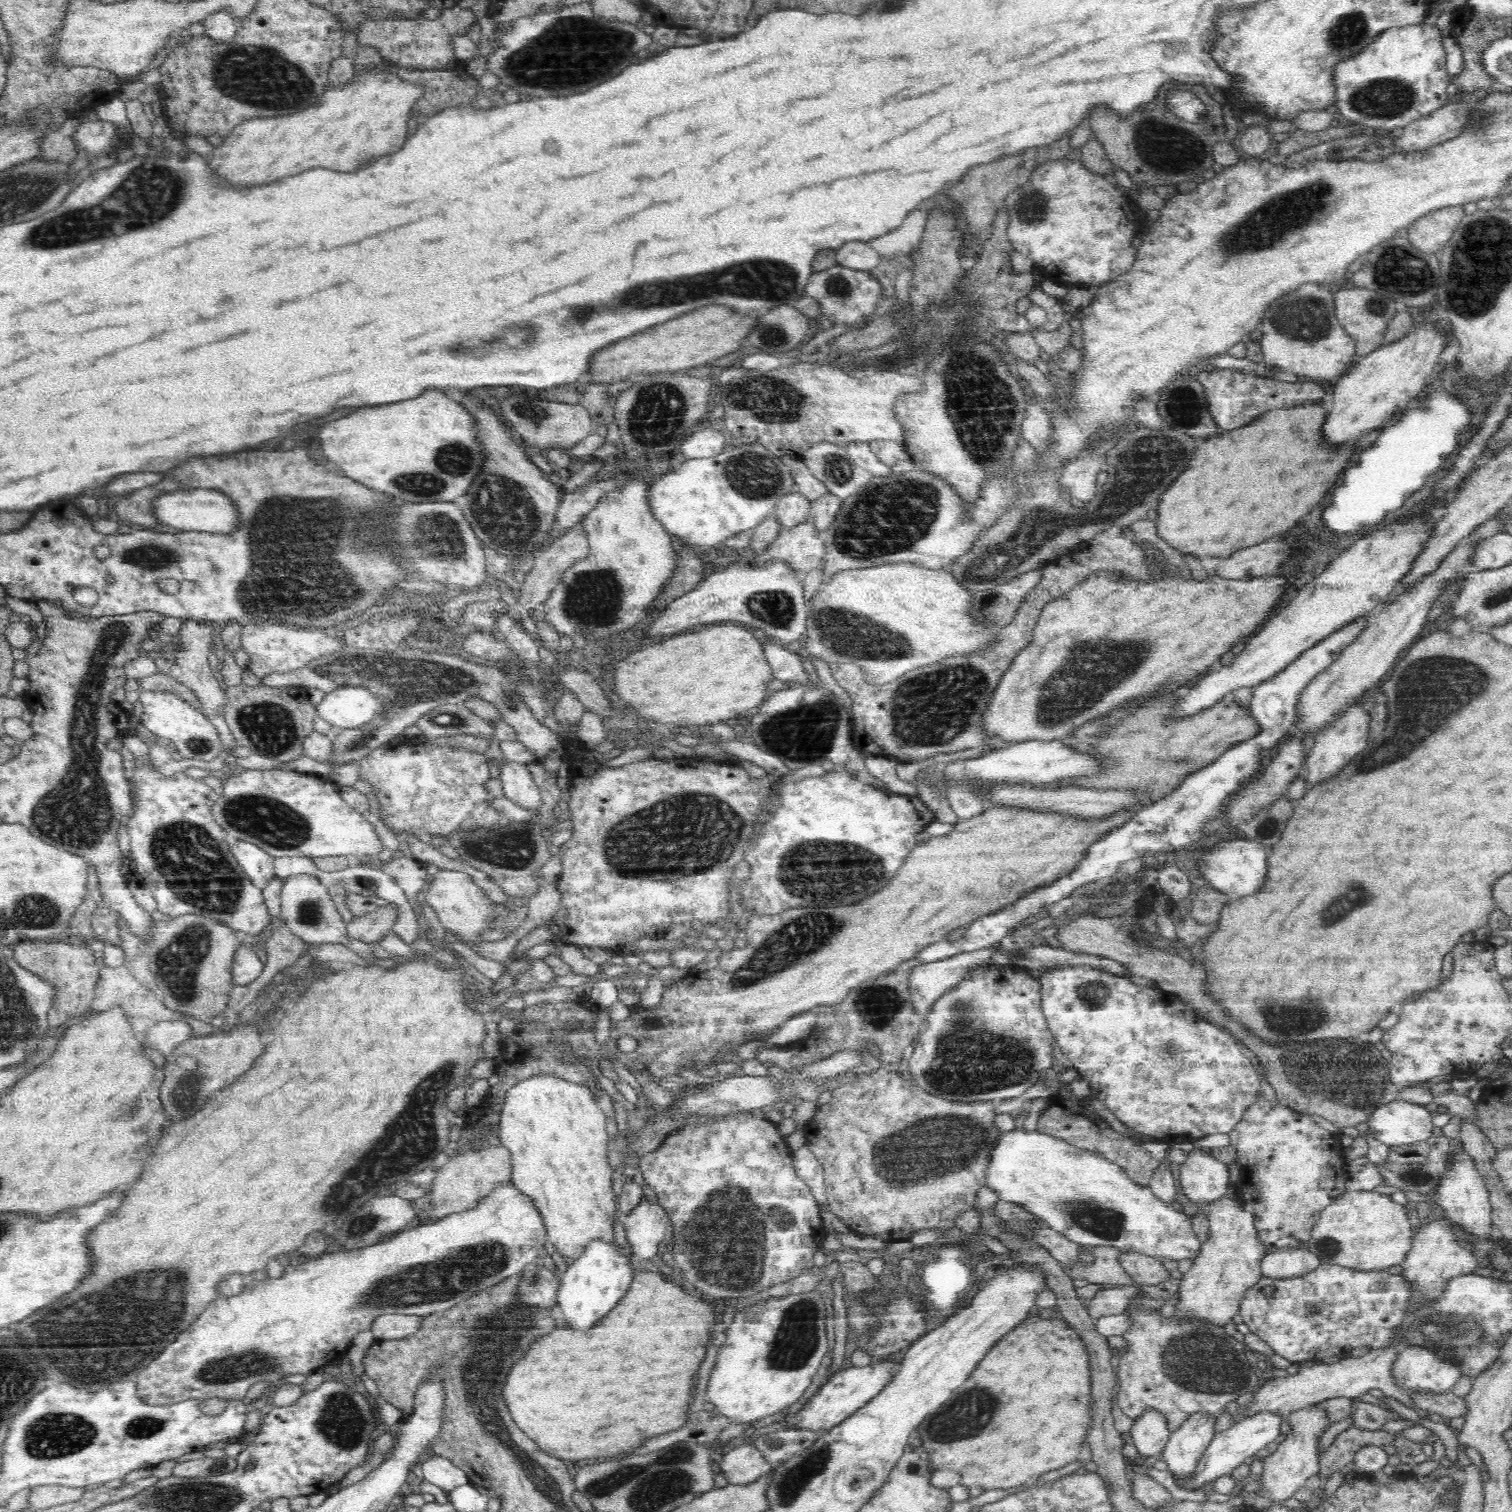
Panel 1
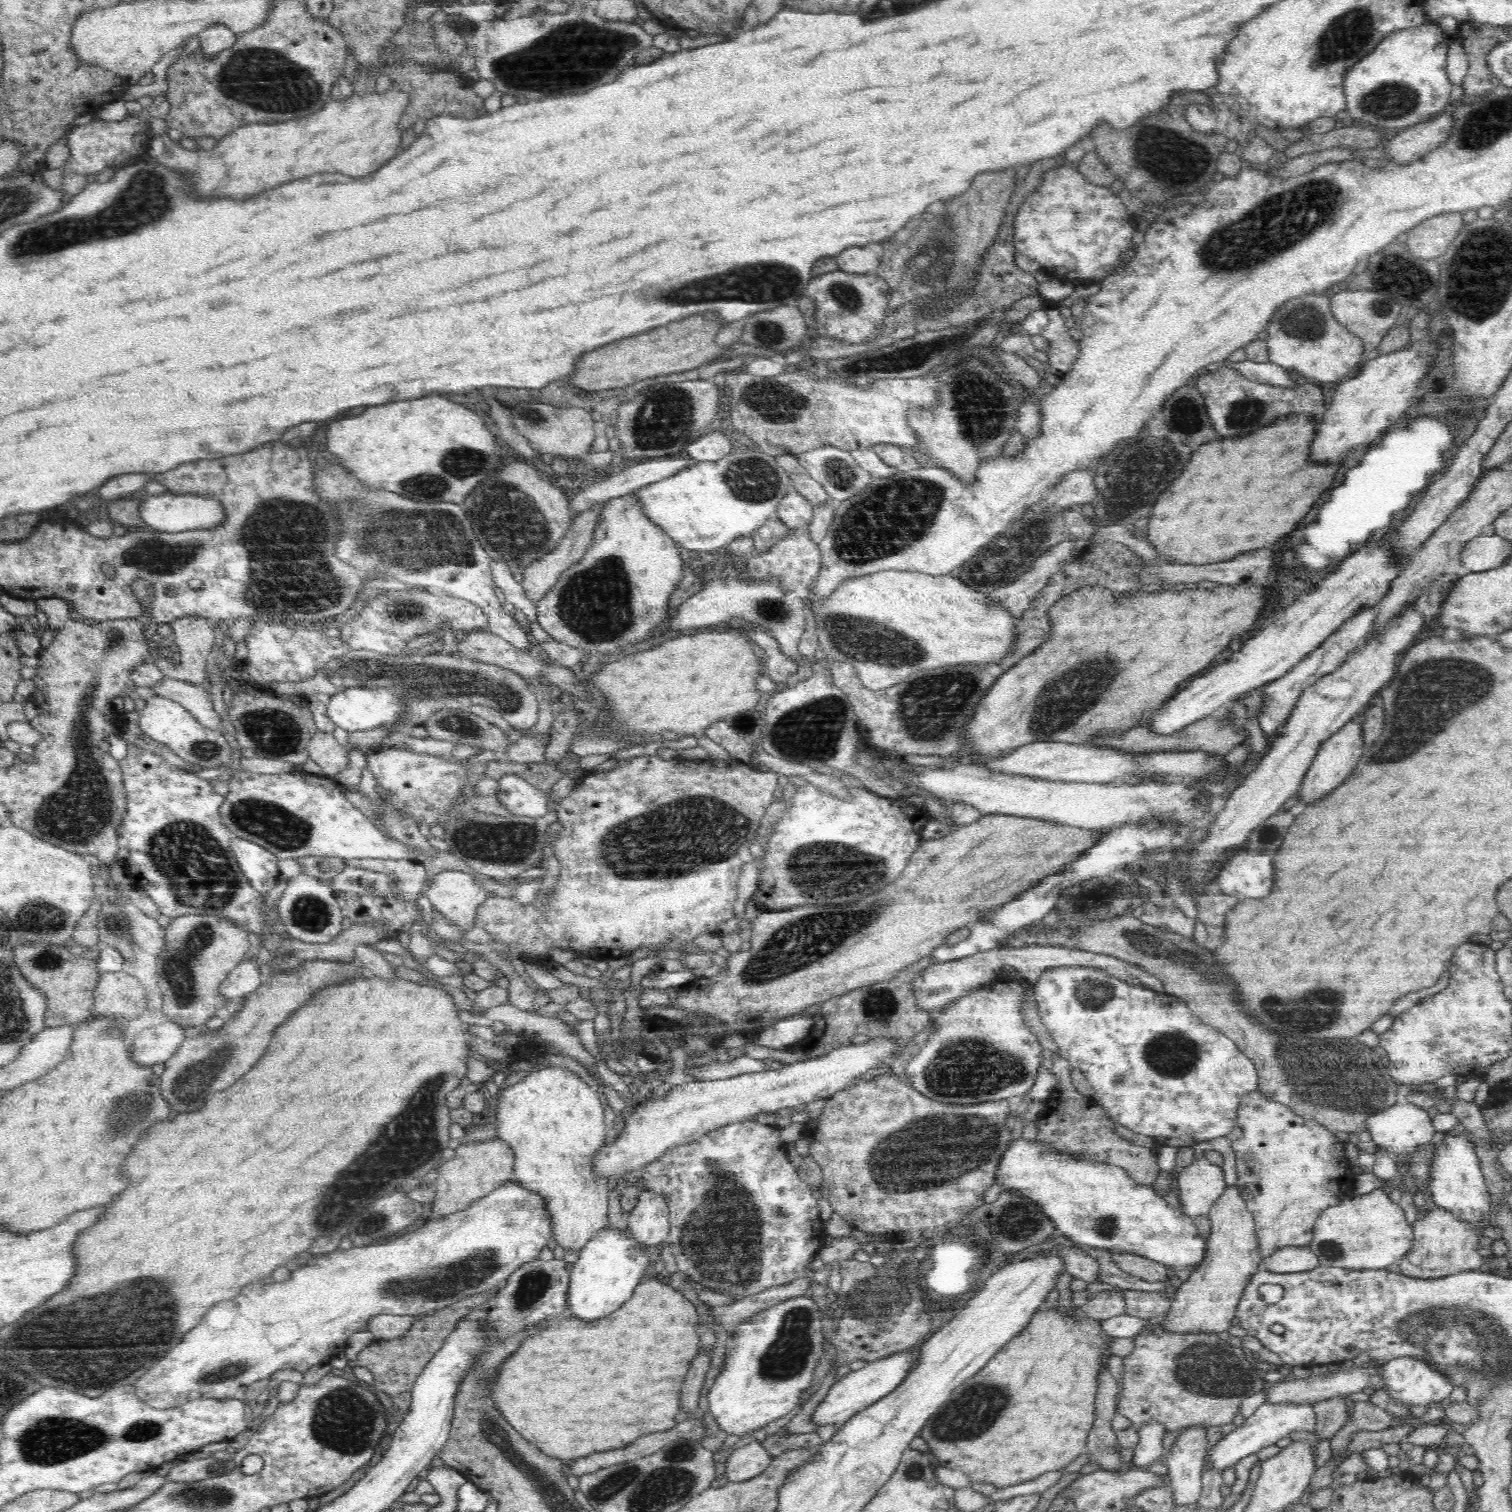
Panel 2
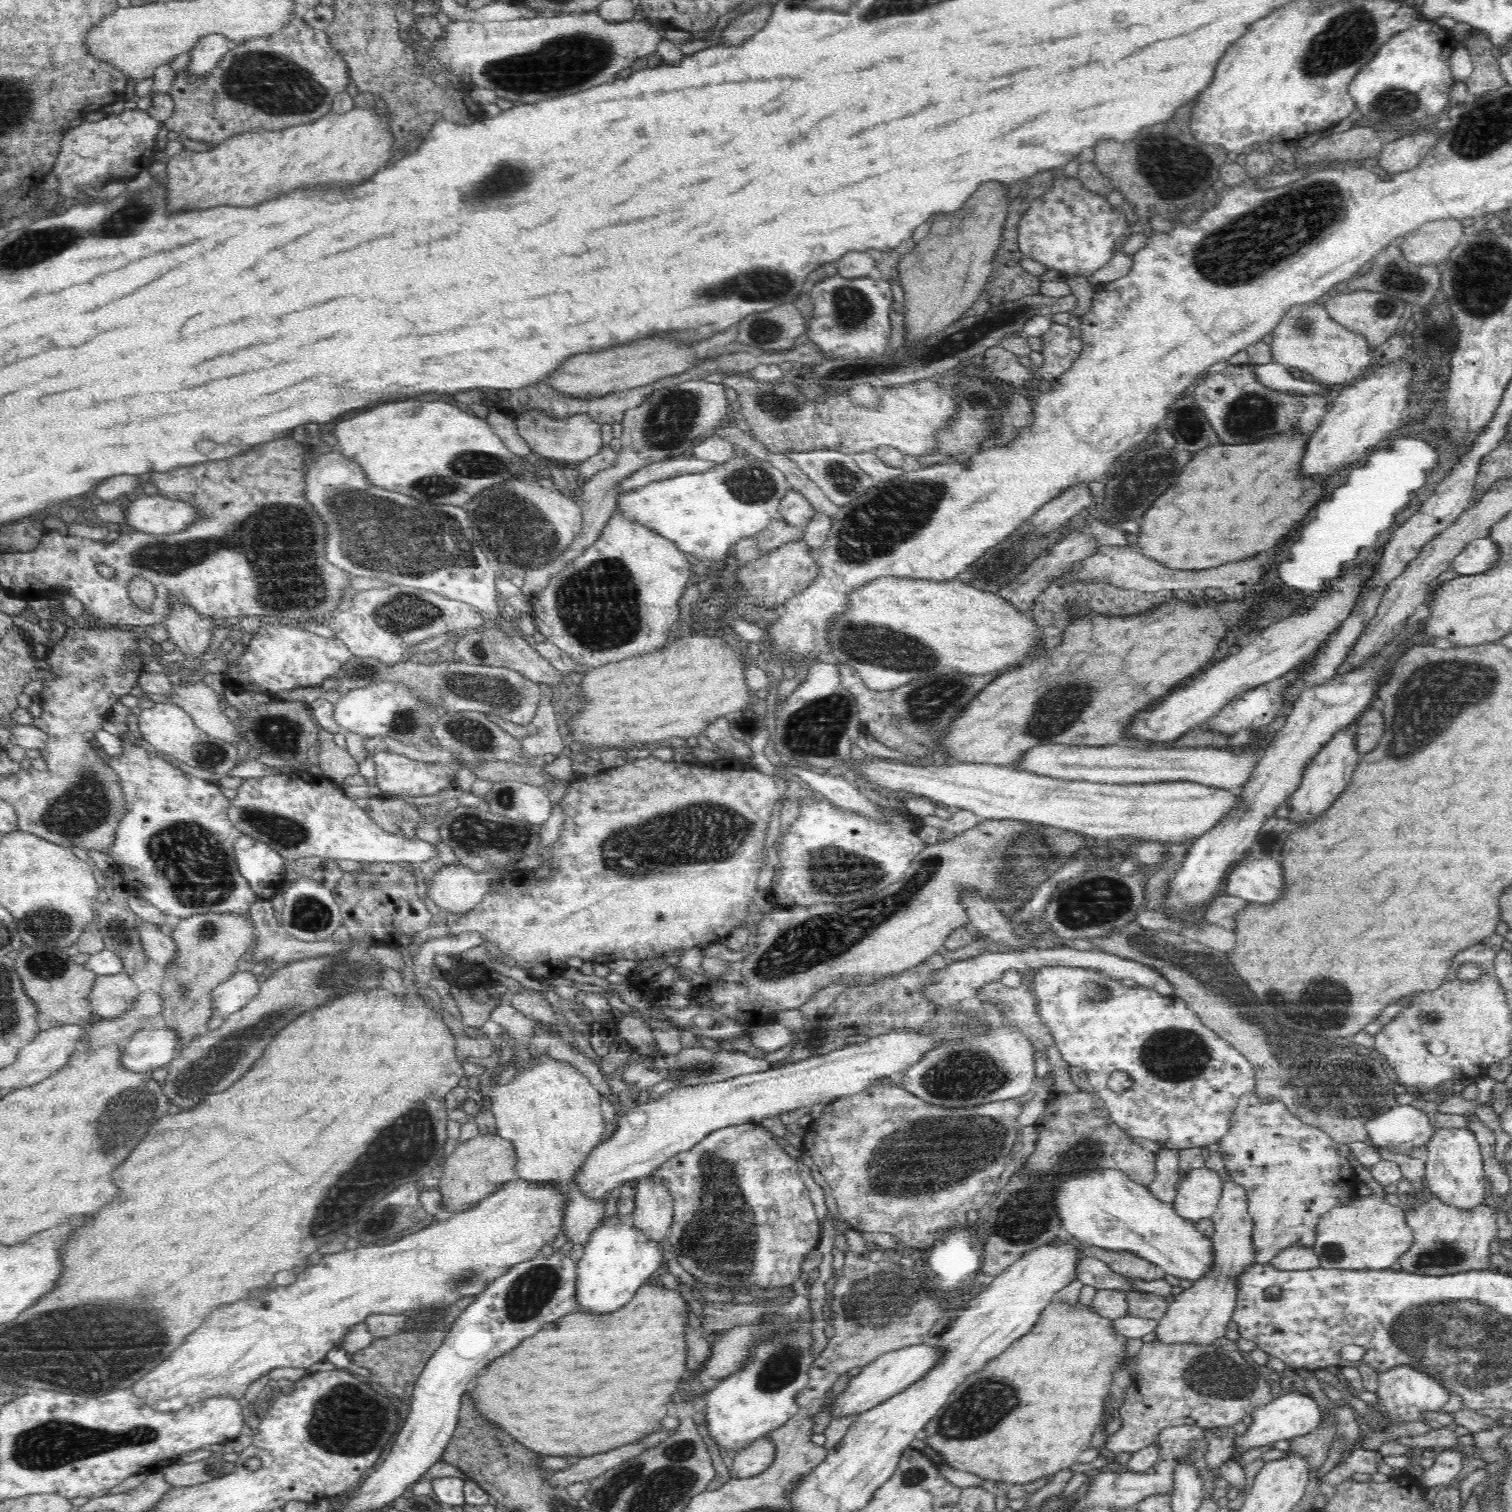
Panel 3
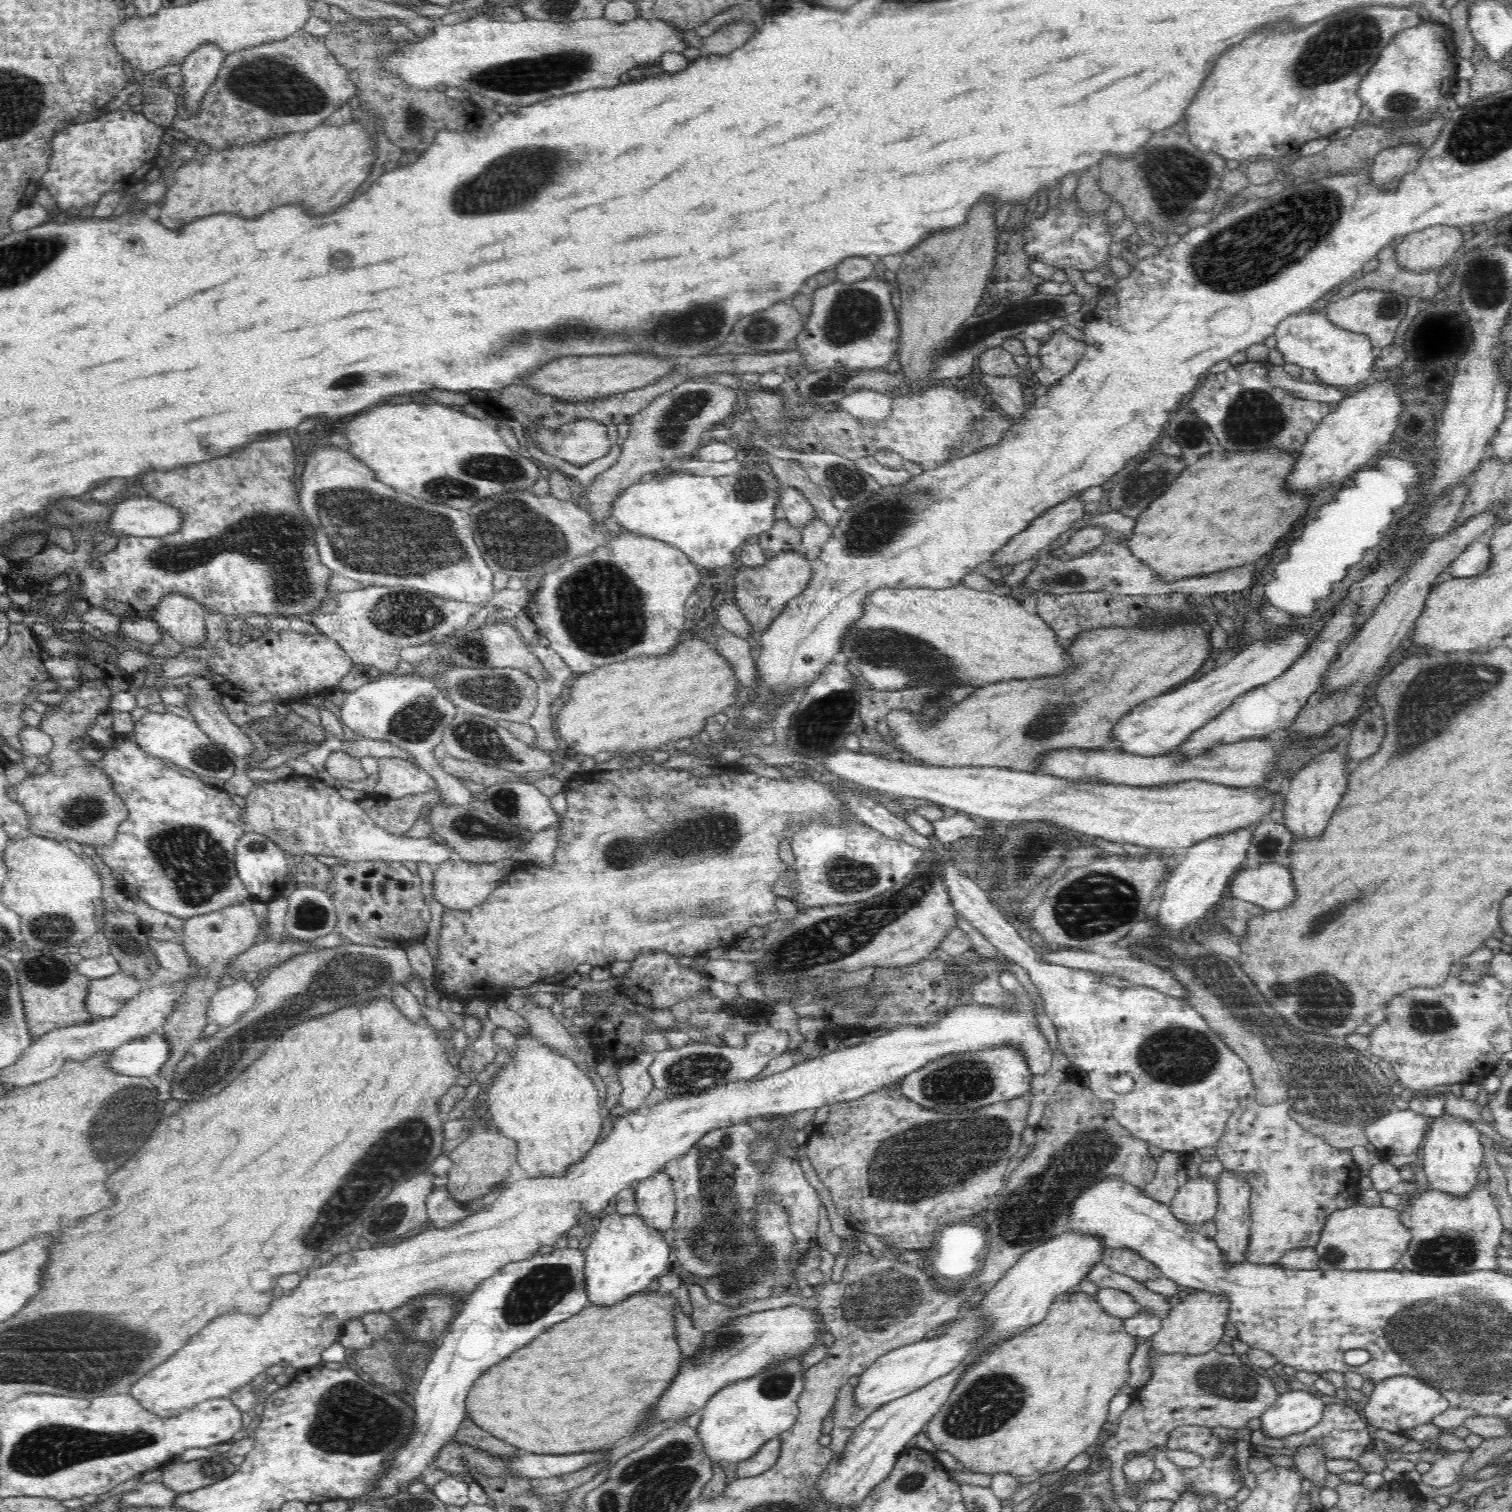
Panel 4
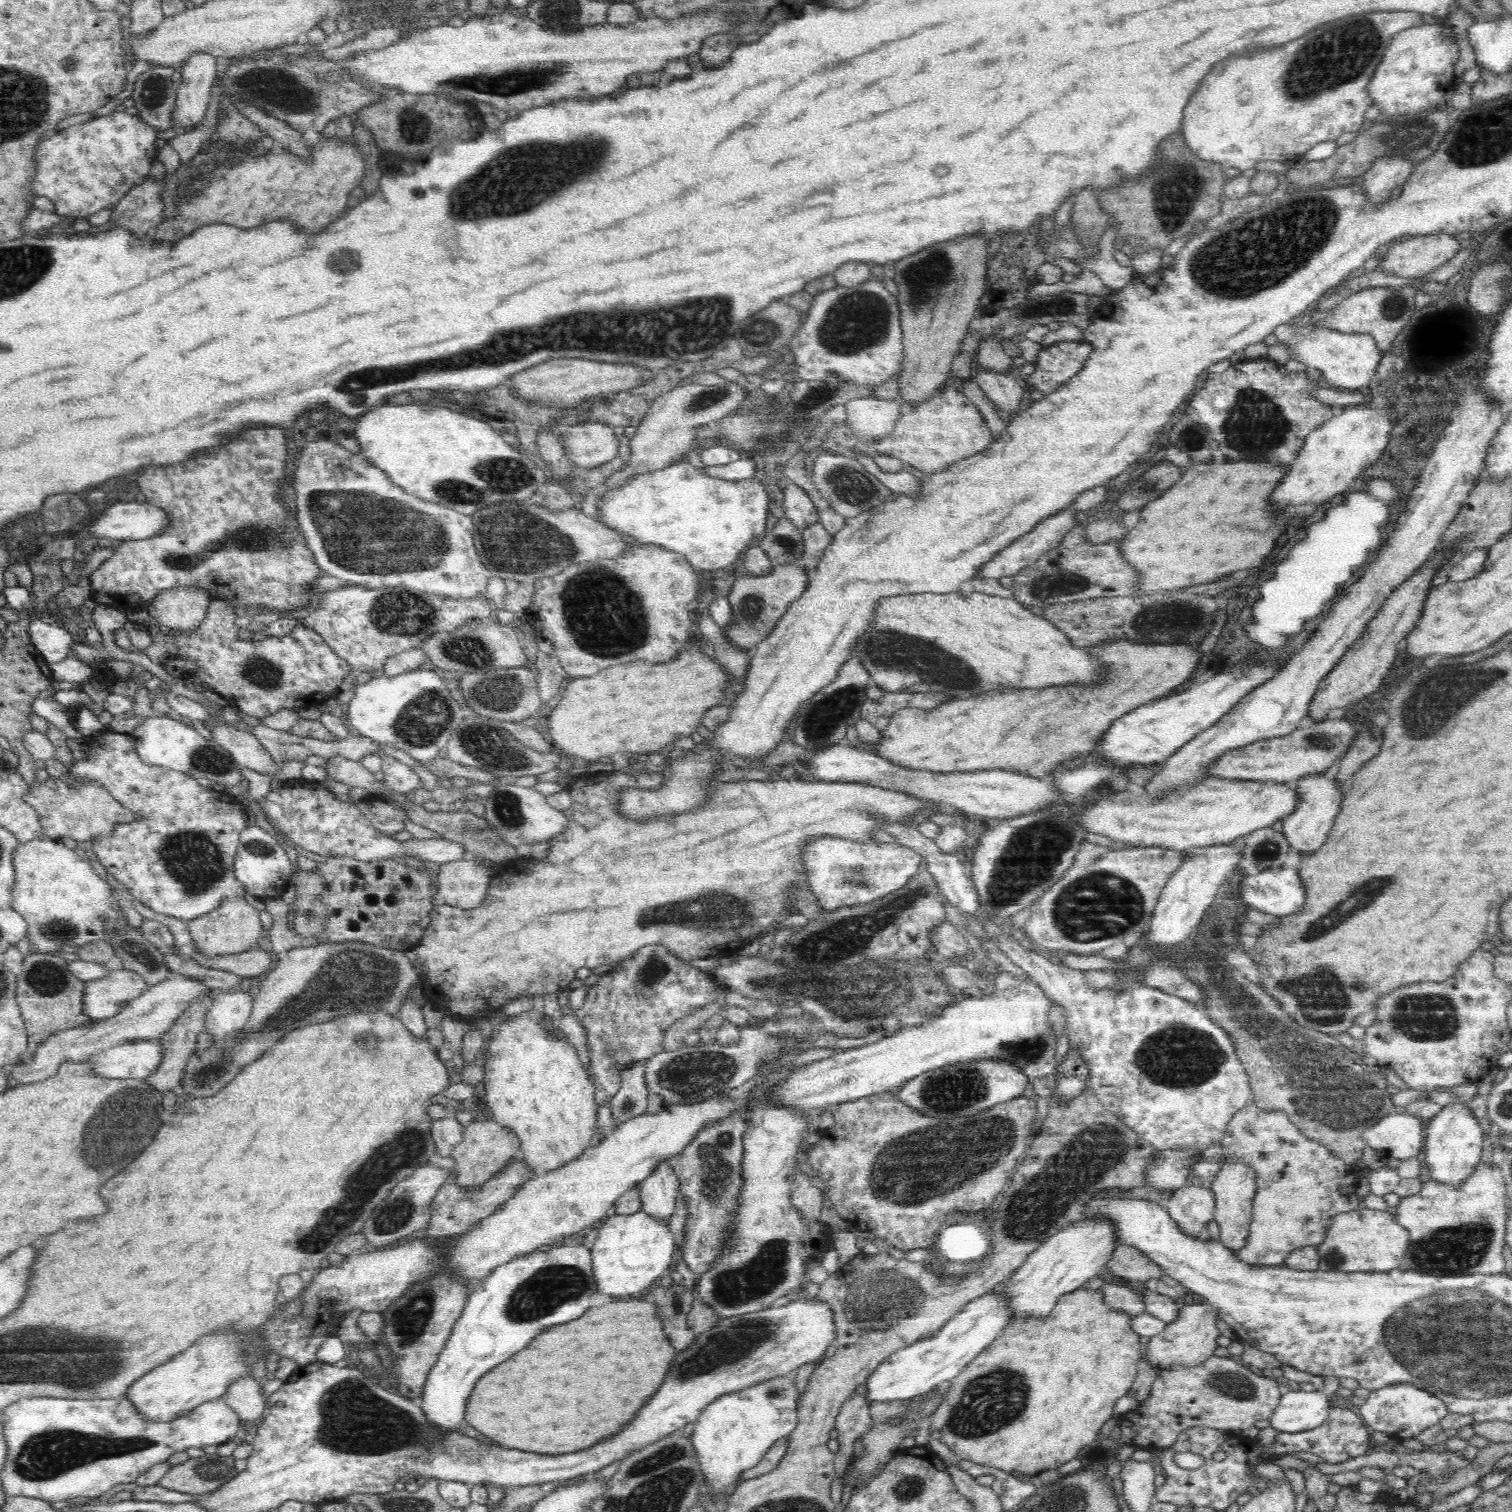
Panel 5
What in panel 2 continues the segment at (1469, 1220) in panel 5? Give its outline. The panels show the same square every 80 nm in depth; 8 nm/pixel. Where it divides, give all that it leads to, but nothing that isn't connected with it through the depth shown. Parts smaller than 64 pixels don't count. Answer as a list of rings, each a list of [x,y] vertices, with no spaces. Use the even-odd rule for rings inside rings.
[[[1432,1204],[1421,1211],[1412,1224],[1412,1248],[1399,1260],[1398,1268],[1406,1276],[1419,1279],[1439,1279],[1459,1272],[1479,1269],[1484,1264],[1480,1255],[1483,1237],[1490,1233],[1492,1218],[1482,1219],[1475,1223],[1458,1220],[1454,1213]]]

